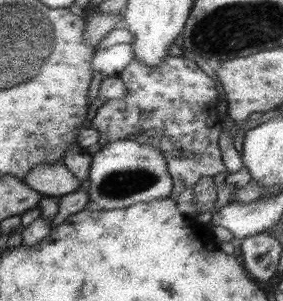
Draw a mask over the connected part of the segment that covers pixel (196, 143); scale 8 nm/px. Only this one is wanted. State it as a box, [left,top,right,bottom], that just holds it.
[87,55,227,200]

